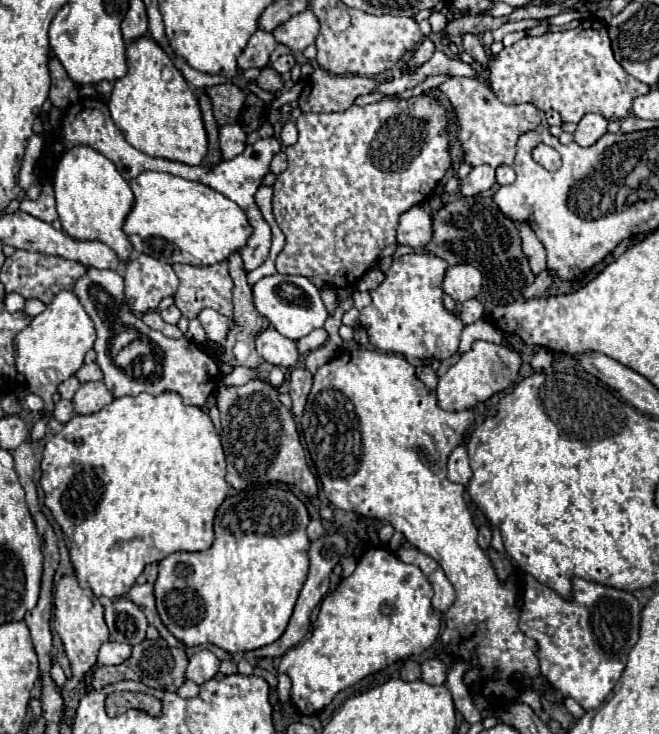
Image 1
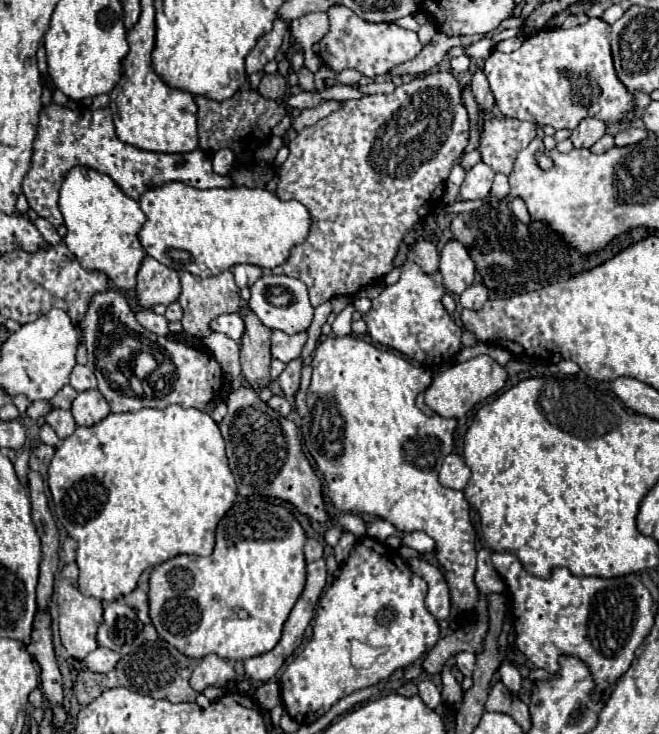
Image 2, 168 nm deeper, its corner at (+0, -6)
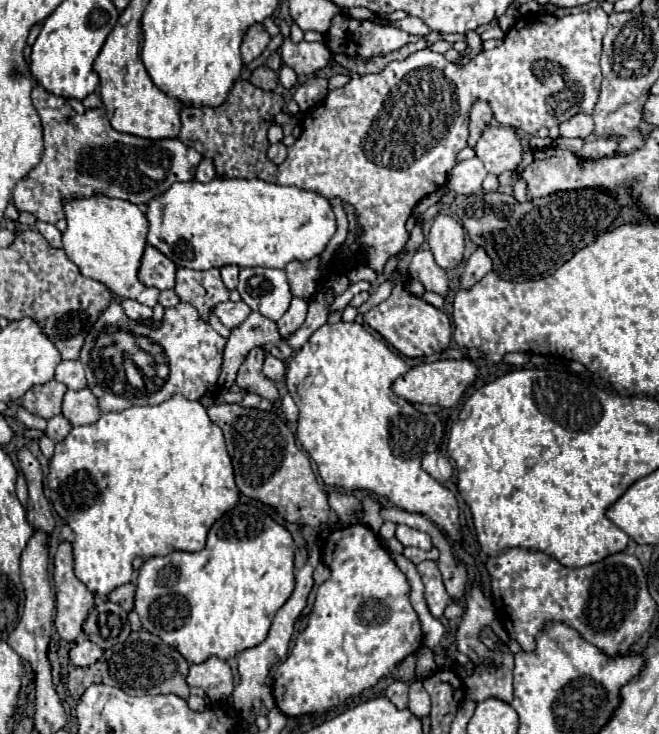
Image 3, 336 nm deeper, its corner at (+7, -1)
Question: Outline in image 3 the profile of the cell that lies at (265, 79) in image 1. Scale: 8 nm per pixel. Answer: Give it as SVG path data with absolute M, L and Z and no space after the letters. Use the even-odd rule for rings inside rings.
M260 66L252 72L250 76L250 82L262 90L276 90L278 86L278 72L270 70L268 66Z

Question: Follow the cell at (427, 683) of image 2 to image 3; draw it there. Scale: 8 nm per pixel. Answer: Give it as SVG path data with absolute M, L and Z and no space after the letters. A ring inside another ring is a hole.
M420 680L410 682L410 700L408 700L408 708L412 710L412 714L416 714L418 718L430 714L430 696L424 690Z

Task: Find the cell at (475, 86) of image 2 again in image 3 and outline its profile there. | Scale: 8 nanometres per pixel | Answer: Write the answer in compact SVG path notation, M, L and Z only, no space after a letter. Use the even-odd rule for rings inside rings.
M476 100L470 108L470 138L468 138L468 146L474 148L482 130L486 128L486 124L492 120L492 108L486 100Z

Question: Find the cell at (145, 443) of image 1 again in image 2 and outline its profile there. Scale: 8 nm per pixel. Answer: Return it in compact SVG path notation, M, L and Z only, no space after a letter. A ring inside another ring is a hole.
M169 405L167 409L141 409L137 413L109 413L103 421L93 427L77 427L75 433L55 449L55 457L49 465L49 489L55 505L57 519L65 525L67 533L79 543L77 547L77 565L79 565L79 591L89 597L115 601L131 593L137 585L137 579L147 567L163 563L175 555L211 555L215 545L215 529L221 517L235 505L237 485L225 457L225 443L221 431L213 417L199 409L183 409L179 405Z

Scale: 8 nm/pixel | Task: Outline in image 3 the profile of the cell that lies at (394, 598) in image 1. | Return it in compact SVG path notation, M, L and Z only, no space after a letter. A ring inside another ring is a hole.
M352 524L340 530L334 530L324 546L322 562L330 568L330 578L322 582L316 590L316 600L312 606L312 614L308 616L308 626L298 634L294 650L290 656L276 668L274 674L274 700L276 706L286 716L304 716L326 712L332 706L338 706L350 696L372 688L382 676L386 676L400 660L414 654L422 646L422 628L418 614L410 604L410 584L400 568L390 558L382 540L364 524ZM344 634L352 634L360 652L368 652L368 664L364 668L348 670L346 654L342 650Z

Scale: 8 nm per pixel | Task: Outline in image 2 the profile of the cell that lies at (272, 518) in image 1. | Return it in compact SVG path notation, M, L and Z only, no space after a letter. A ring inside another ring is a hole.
M241 497L219 521L215 551L209 557L177 555L153 567L149 579L153 627L193 659L215 653L239 661L271 651L305 587L305 541L301 525L285 507L263 497Z

